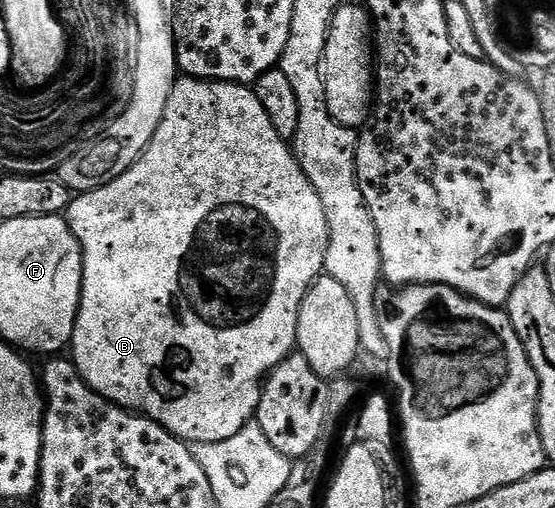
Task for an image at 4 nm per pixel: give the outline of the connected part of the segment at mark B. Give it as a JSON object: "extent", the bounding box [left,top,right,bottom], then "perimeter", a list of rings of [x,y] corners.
{"extent":[66,77,328,444],"perimeter":[[[177,77],[170,100],[166,100],[164,118],[144,149],[144,155],[129,170],[122,172],[118,180],[110,180],[110,184],[97,190],[76,194],[68,205],[66,217],[84,254],[84,279],[70,343],[70,358],[86,384],[116,406],[154,420],[189,444],[230,440],[230,436],[249,425],[268,375],[297,349],[298,312],[312,283],[325,273],[324,257],[328,251],[328,221],[322,200],[318,192],[314,192],[314,184],[306,180],[306,172],[302,172],[293,147],[274,132],[274,124],[270,124],[270,116],[266,116],[266,108],[262,108],[255,89],[238,82]]]}

